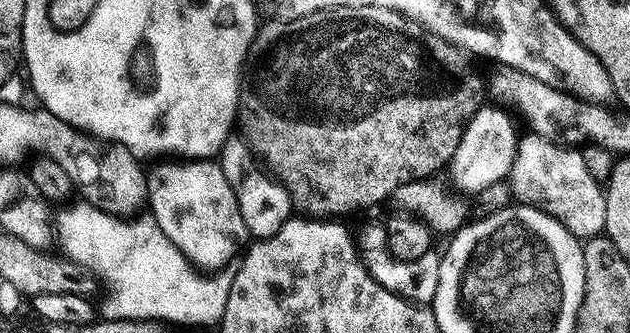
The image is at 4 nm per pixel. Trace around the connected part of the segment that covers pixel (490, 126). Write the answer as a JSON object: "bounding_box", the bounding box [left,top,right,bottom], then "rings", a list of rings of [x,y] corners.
{"bounding_box":[447,104,519,196],"rings":[[[493,104],[482,105],[480,110],[473,113],[473,119],[467,124],[459,140],[459,148],[455,148],[455,156],[447,167],[448,181],[454,191],[465,196],[475,196],[490,184],[508,179],[509,169],[517,155],[519,137],[519,130],[513,127],[508,117],[512,118],[504,109]]]}

